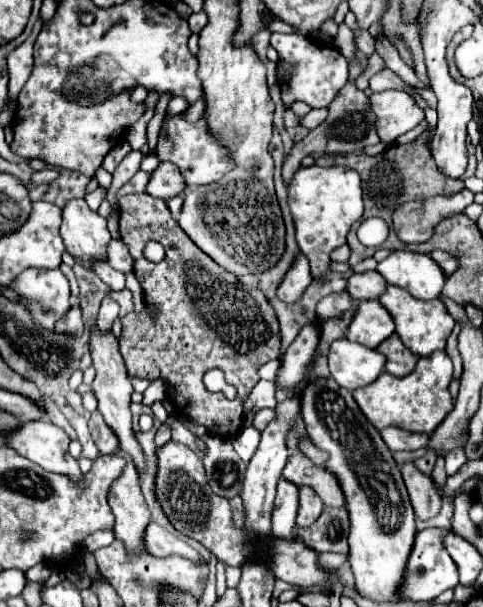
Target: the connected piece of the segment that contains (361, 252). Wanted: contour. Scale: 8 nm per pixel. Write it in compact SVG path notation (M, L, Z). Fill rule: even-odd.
M350 228L350 234L348 234L348 246L350 246L350 250L352 250L352 256L350 256L350 260L348 260L350 266L362 262L364 258L370 258L370 256L374 254L374 250L376 250L376 248L368 248L368 246L360 244L360 240L356 238L356 230L358 230L358 228Z

